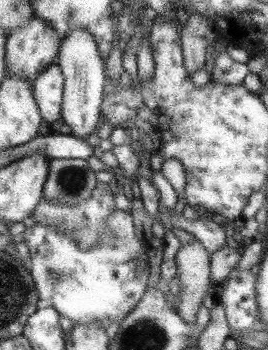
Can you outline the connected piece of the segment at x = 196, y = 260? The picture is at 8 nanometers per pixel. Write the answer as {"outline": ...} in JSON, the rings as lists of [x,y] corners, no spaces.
{"outline":[[[189,238],[189,242],[179,246],[174,263],[175,277],[183,286],[183,291],[177,295],[179,303],[175,305],[175,311],[187,324],[193,324],[205,290],[212,286],[210,257],[199,241]]]}

